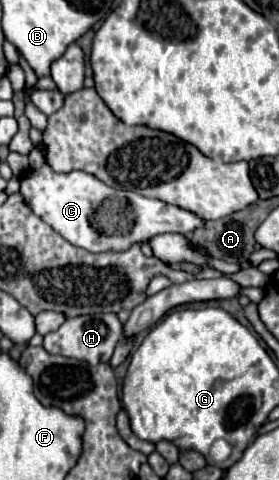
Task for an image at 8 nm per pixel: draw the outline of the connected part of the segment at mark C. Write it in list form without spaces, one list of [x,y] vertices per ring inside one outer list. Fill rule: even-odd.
[[[48,164],[38,170],[30,170],[26,176],[22,176],[20,194],[24,196],[32,212],[38,214],[44,222],[48,222],[70,244],[90,252],[120,252],[130,248],[134,242],[146,242],[156,234],[190,234],[196,228],[204,226],[204,220],[200,220],[200,216],[196,216],[194,212],[182,210],[162,200],[144,198],[128,190],[110,188],[96,176],[86,172],[58,174]],[[130,200],[142,202],[142,208],[136,208]]]

